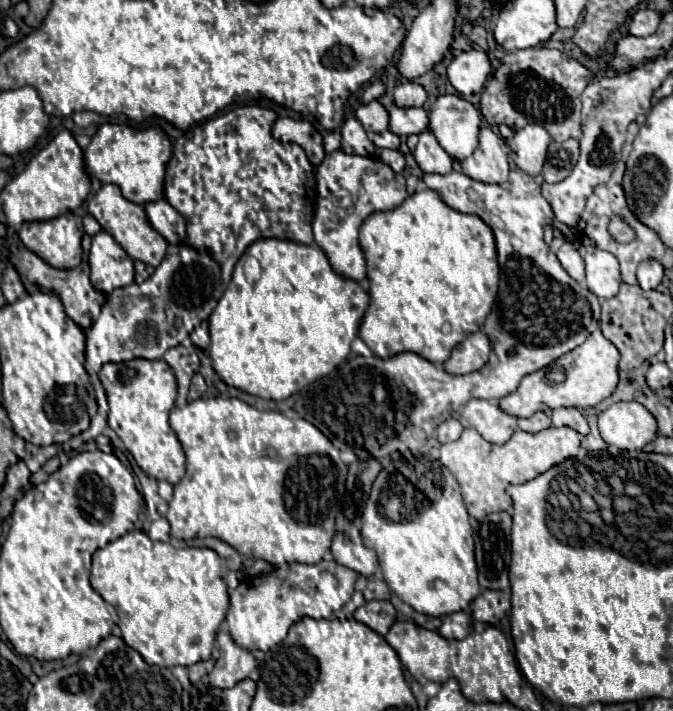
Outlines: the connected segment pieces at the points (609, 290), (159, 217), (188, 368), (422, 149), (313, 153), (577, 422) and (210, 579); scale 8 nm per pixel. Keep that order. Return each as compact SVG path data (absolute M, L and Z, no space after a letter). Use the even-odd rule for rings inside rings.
M575 240L575 246L585 260L585 274L587 274L589 290L599 298L615 296L621 284L617 258L611 252L599 250L595 246L583 246L577 240Z
M155 200L151 204L143 206L147 212L147 220L151 226L169 242L169 244L181 244L185 238L185 220L183 216L167 204L167 200Z
M175 346L175 348L169 348L163 356L163 360L171 366L171 370L175 372L175 378L177 378L177 384L179 384L179 396L177 396L177 406L185 406L185 398L187 398L187 392L189 392L189 382L191 382L191 376L195 374L191 362L199 362L197 354L195 354L195 346Z
M431 132L419 134L419 142L413 156L423 172L447 174L453 170L453 158L439 146L437 138Z
M279 118L273 124L273 136L281 142L295 142L311 160L313 166L321 164L325 152L323 152L323 136L309 120L293 120L293 118Z
M557 408L551 412L551 420L553 426L569 426L583 436L589 432L589 424L577 408Z
M133 530L94 553L90 583L107 604L117 610L117 626L123 632L123 640L149 664L165 668L191 666L199 660L211 658L217 628L225 620L229 608L227 584L221 571L222 561L211 548L175 548L171 544L157 544L145 532ZM113 552L117 554L115 558L111 558Z

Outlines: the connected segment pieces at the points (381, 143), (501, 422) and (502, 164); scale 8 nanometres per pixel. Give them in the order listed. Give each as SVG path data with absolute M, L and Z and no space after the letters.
M389 130L384 133L372 134L371 140L373 140L375 146L379 146L379 148L391 148L391 150L397 150L401 144L400 137Z
M469 400L461 410L461 418L493 444L505 444L517 430L517 418L489 400Z
M491 128L479 130L479 146L475 152L461 160L461 170L473 180L485 184L501 184L509 174L509 148L503 136L495 134Z

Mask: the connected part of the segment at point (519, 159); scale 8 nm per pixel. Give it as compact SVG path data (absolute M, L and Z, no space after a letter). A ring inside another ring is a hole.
M543 126L521 128L519 132L515 132L515 138L509 144L515 154L515 164L525 174L535 178L537 174L541 174L549 142L551 142L551 136Z

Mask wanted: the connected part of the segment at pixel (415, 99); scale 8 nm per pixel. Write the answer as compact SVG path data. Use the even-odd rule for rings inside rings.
M401 82L395 88L395 104L401 108L409 108L409 106L421 108L425 100L427 100L427 92L423 90L423 86L415 82Z

